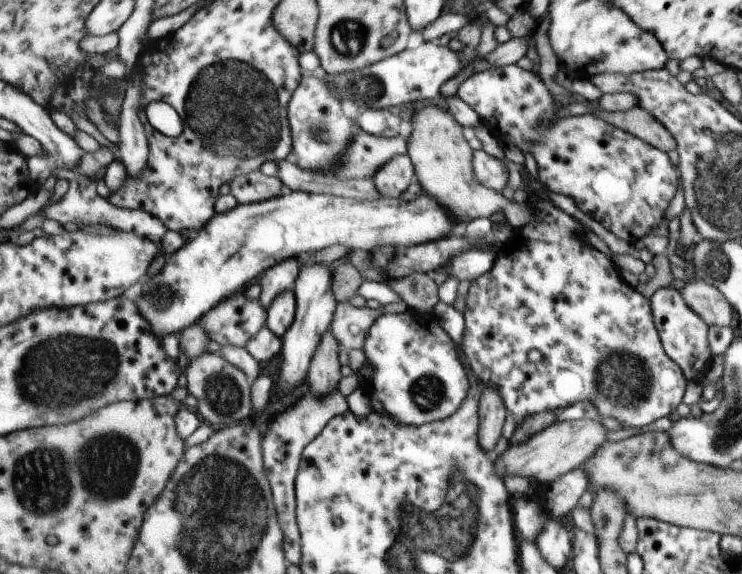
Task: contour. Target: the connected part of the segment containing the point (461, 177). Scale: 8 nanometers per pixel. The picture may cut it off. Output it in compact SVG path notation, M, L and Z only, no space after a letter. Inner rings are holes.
M433 102L431 106L413 111L411 127L407 133L407 153L414 159L416 174L419 174L417 181L422 186L422 191L436 199L440 206L450 210L459 222L477 220L485 223L494 212L502 210L506 221L517 231L536 218L528 210L528 201L517 199L510 202L501 191L485 187L474 178L472 156L475 156L475 152L472 152L470 144L464 140L462 126L452 118L449 109L444 110Z

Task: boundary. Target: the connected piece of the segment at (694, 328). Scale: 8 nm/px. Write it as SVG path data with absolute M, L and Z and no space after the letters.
M674 286L654 292L652 310L656 310L656 326L660 326L659 337L667 355L683 368L688 380L703 384L714 355L707 339L709 326L684 302L682 294Z

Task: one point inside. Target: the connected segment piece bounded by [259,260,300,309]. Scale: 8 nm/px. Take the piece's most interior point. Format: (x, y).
(281, 278)

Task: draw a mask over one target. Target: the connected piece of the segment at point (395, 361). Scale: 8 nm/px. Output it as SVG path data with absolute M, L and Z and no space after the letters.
M409 308L403 313L382 314L368 330L363 351L372 370L372 378L365 384L370 396L374 396L383 404L385 412L404 426L420 426L448 418L460 408L466 398L468 393L466 370L458 360L456 346L452 344L450 336L444 332L440 320L433 312L419 313Z

